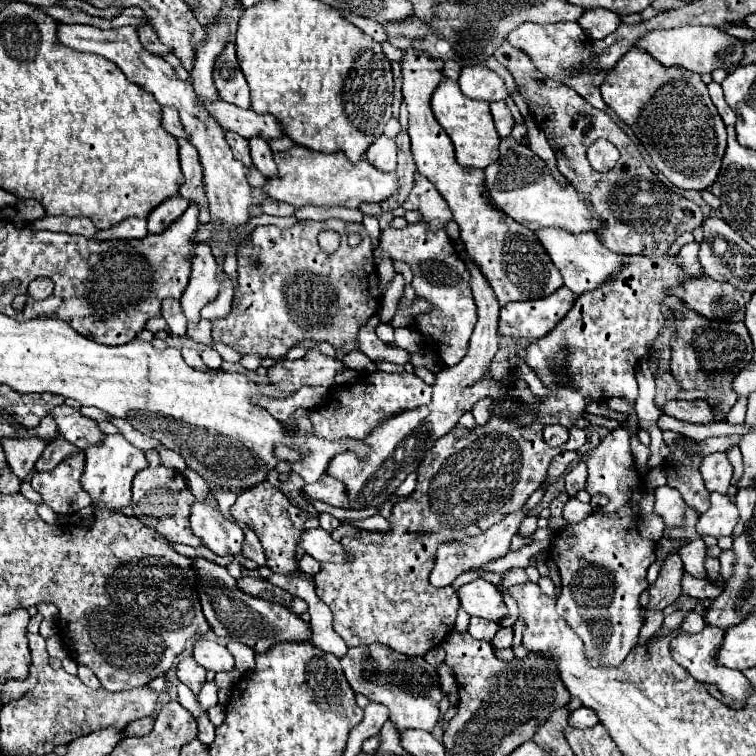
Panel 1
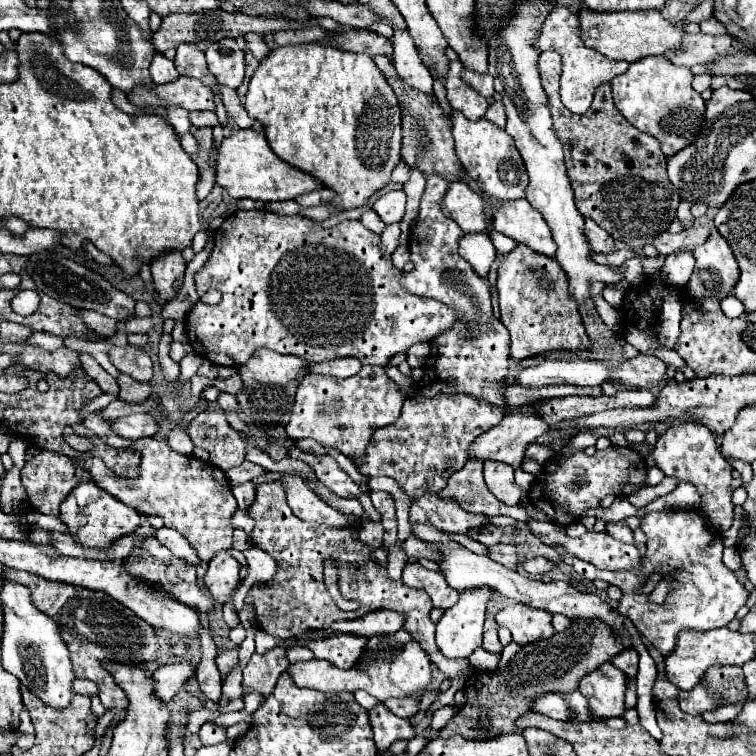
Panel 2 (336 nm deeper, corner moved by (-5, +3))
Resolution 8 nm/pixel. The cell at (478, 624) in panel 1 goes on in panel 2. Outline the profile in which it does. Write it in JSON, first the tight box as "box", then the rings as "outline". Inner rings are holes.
{"box":[436,586,492,658],"outline":[[[478,586],[472,590],[462,590],[458,602],[444,612],[440,622],[436,624],[436,644],[448,658],[468,658],[478,646],[482,646],[482,626],[484,626],[484,612],[490,602],[492,588]]]}

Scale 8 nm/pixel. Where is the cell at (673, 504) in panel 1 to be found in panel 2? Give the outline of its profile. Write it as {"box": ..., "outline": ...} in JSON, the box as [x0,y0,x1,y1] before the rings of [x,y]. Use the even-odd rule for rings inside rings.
{"box":[554,510,748,656],"outline":[[[670,510],[670,512],[648,512],[642,520],[644,534],[648,536],[646,542],[646,556],[644,556],[644,572],[636,576],[634,572],[610,572],[598,570],[596,566],[586,564],[584,560],[572,556],[570,552],[562,550],[560,546],[554,550],[560,558],[570,564],[582,578],[586,580],[606,580],[618,588],[622,588],[624,596],[618,604],[618,612],[628,616],[640,634],[644,634],[652,646],[660,650],[662,656],[668,656],[678,642],[678,634],[684,630],[694,632],[708,632],[714,628],[728,626],[736,618],[736,612],[746,604],[748,592],[738,582],[734,572],[730,572],[722,562],[722,538],[720,532],[714,530],[704,522],[698,510]],[[660,568],[662,576],[672,580],[672,590],[666,602],[652,604],[646,596],[636,594],[636,590],[648,580],[648,576]]]}

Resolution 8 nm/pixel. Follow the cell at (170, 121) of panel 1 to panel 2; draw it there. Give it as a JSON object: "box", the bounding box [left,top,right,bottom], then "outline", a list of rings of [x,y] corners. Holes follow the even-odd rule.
{"box":[150,52,178,84],"outline":[[[156,52],[154,60],[150,64],[150,76],[152,76],[154,84],[170,84],[172,80],[178,78],[178,72],[176,72],[172,60],[168,60]]]}

